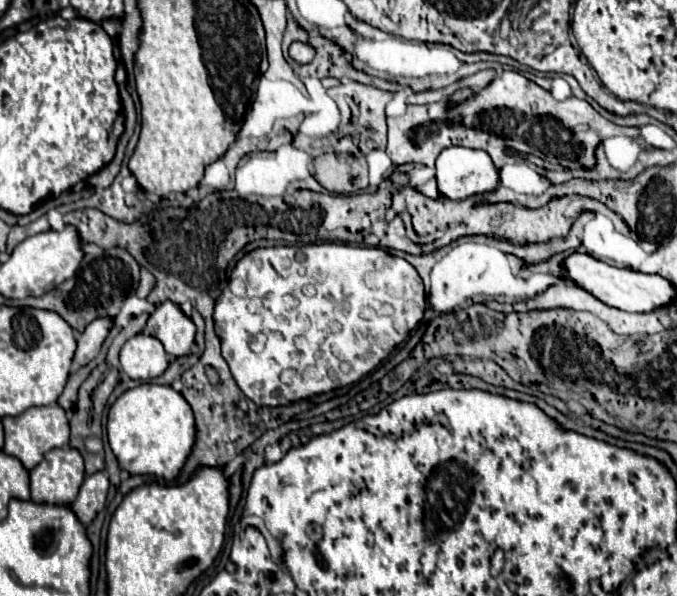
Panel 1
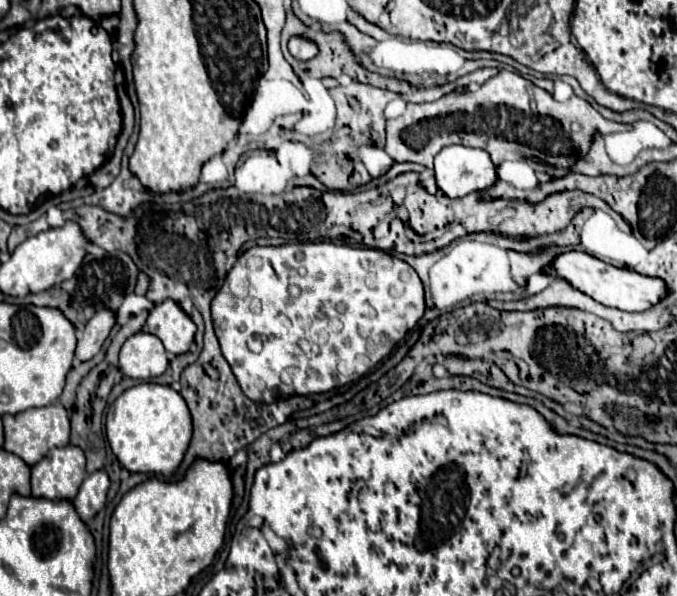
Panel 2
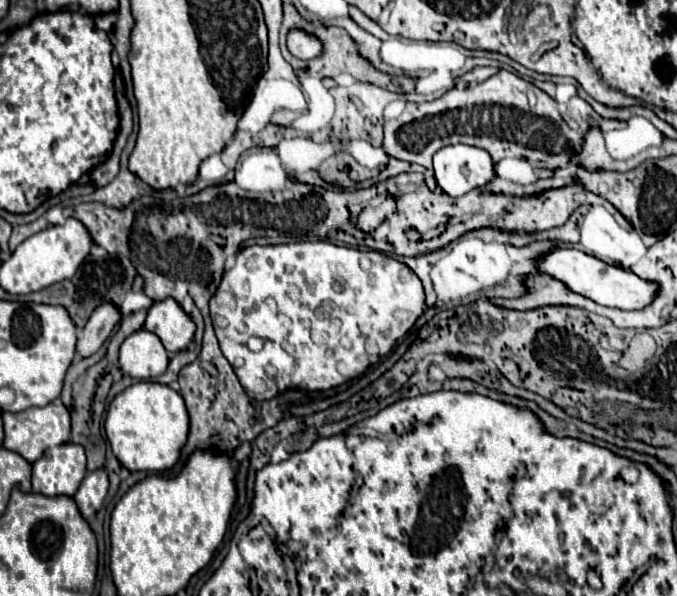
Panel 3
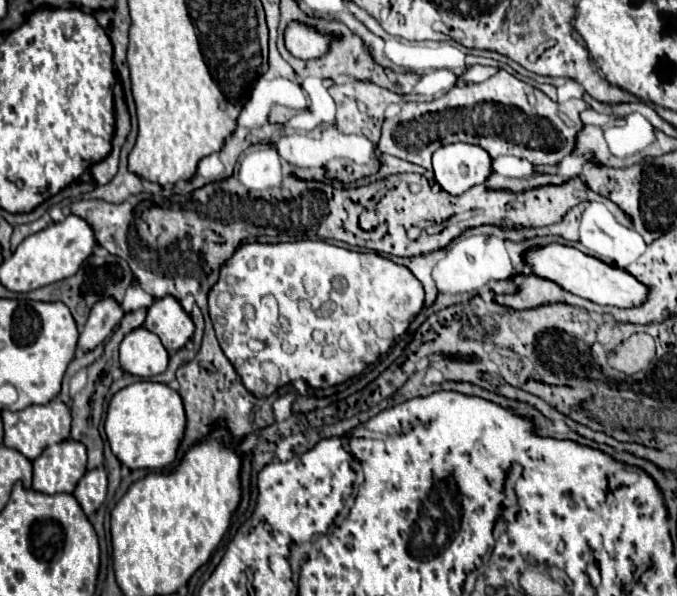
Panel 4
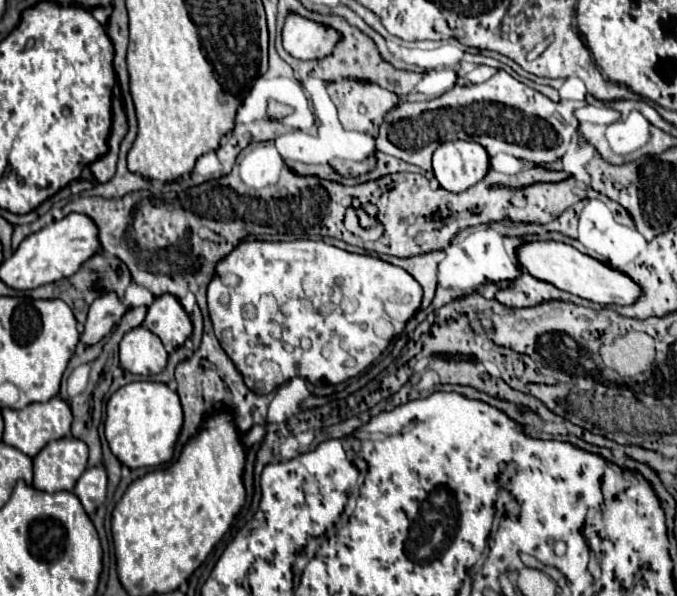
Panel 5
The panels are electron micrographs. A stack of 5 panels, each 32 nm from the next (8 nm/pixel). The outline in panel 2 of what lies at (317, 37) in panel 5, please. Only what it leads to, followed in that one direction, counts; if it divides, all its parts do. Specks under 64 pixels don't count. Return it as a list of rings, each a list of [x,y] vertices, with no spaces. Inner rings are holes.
[[[292,36],[288,42],[288,50],[298,60],[310,60],[318,54],[318,44],[314,44],[314,40],[306,40],[302,36]]]

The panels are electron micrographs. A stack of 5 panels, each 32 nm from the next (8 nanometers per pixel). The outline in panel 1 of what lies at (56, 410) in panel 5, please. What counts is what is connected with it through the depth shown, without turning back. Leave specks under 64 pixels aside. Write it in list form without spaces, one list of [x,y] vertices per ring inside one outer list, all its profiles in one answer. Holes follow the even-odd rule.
[[[58,402],[42,408],[30,408],[18,416],[4,416],[2,424],[4,424],[4,436],[6,436],[4,452],[10,456],[16,456],[28,470],[34,468],[48,450],[68,446],[70,426],[68,426],[66,412]]]

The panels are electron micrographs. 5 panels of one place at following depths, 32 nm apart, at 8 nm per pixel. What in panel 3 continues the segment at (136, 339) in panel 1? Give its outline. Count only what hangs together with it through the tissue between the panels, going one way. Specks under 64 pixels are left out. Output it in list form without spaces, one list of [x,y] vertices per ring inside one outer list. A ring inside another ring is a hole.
[[[140,328],[130,334],[120,346],[120,368],[134,378],[154,378],[168,368],[168,352],[158,336]]]

